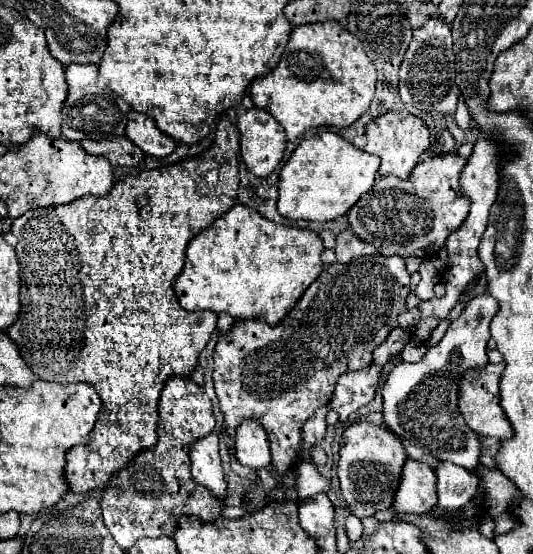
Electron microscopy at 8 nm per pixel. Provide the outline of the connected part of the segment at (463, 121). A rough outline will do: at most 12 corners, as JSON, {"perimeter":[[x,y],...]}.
{"perimeter":[[459,99],[455,121],[463,131],[471,129],[471,117]]}

